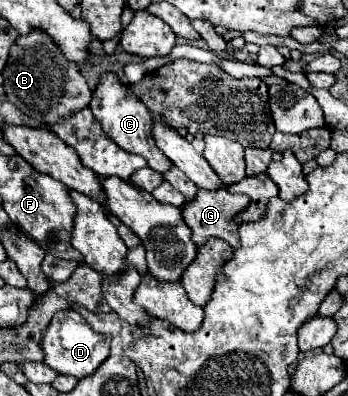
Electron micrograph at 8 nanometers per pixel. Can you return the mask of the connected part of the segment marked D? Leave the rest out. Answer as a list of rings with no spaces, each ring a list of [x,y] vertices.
[[[60,310],[52,322],[48,324],[46,332],[44,332],[44,340],[42,340],[42,348],[44,348],[44,364],[48,364],[52,370],[56,370],[58,374],[70,374],[76,378],[86,378],[90,376],[110,354],[108,342],[102,334],[96,334],[86,320],[76,312],[76,310]]]

